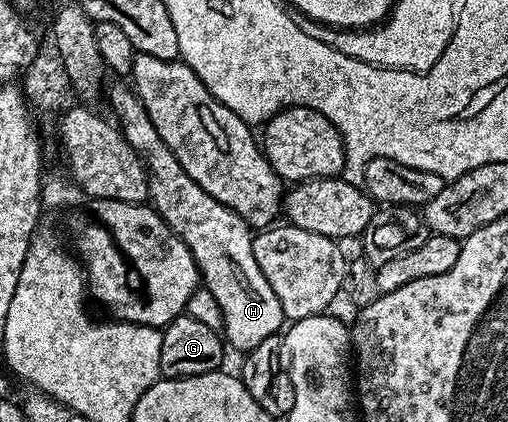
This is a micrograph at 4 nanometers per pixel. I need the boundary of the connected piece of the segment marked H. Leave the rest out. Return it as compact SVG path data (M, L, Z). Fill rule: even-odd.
M130 86L113 88L111 105L115 109L114 118L119 130L147 168L150 202L171 226L172 233L191 250L195 264L199 266L202 286L217 297L217 305L223 314L221 331L226 342L230 346L232 343L239 353L246 353L261 345L265 337L280 334L285 327L281 301L277 301L277 293L269 289L269 281L265 281L265 273L261 273L257 257L253 257L252 228L237 217L237 213L221 205L221 201L209 197L197 181L187 176L177 157L173 157L169 145L157 137L149 113L145 113L143 102Z

